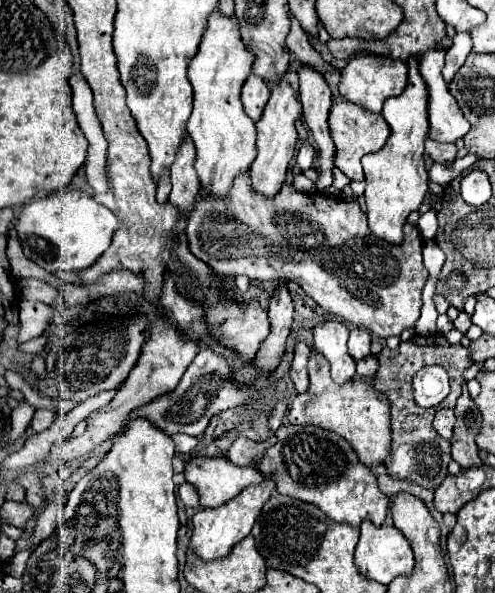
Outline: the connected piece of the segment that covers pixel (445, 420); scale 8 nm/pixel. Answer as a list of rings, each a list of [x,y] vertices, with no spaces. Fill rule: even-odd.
[[[438,409],[436,417],[434,417],[434,429],[438,431],[440,437],[450,439],[452,437],[452,427],[454,427],[454,411],[452,409]]]

